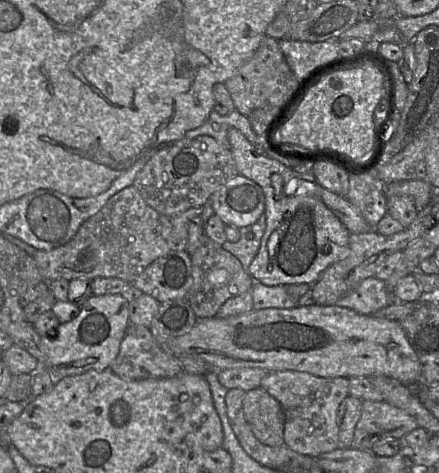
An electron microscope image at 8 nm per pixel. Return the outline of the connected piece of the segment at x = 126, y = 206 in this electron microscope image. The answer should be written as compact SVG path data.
M132 185L115 193L107 203L79 228L75 237L67 244L50 251L39 250L32 257L44 281L57 279L82 279L92 281L95 278L119 278L132 284L156 259L174 252L186 251L188 225L196 217L201 217L203 207L190 208L182 214L170 217L151 208Z

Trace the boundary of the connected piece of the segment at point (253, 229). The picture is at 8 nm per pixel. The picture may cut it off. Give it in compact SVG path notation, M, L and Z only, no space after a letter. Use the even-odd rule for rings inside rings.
M262 214L254 224L240 228L240 239L238 242L226 241L221 246L236 256L244 270L249 273L249 266L259 251L265 230L266 217L265 214Z

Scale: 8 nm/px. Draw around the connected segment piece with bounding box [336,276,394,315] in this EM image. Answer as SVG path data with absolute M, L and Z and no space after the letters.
M374 276L364 279L355 290L338 300L336 305L364 315L373 315L393 301L393 294L387 288L386 281Z

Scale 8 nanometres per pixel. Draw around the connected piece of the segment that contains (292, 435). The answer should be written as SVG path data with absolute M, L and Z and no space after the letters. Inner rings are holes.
M232 368L216 371L219 383L227 390L242 389L247 392L258 386L272 395L282 406L285 413L284 444L291 450L306 456L319 456L340 446L338 409L341 402L350 395L350 381L346 377L320 377L308 372L290 370L269 370L263 368Z

